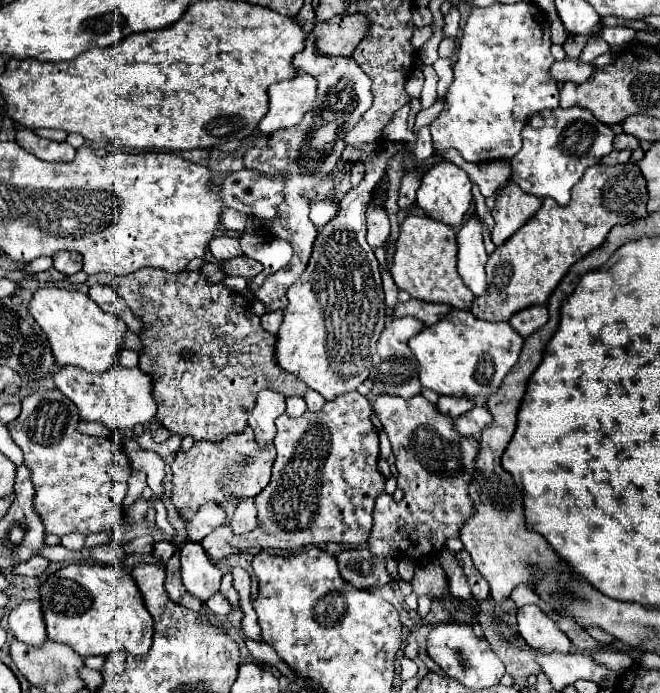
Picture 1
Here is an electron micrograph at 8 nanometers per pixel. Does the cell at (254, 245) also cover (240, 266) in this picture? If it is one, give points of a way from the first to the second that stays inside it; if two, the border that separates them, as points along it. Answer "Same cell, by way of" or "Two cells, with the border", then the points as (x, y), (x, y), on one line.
Two cells, with the border (245, 254), (248, 257), (257, 259), (265, 267), (262, 273), (260, 273), (256, 278), (253, 278), (251, 282)

